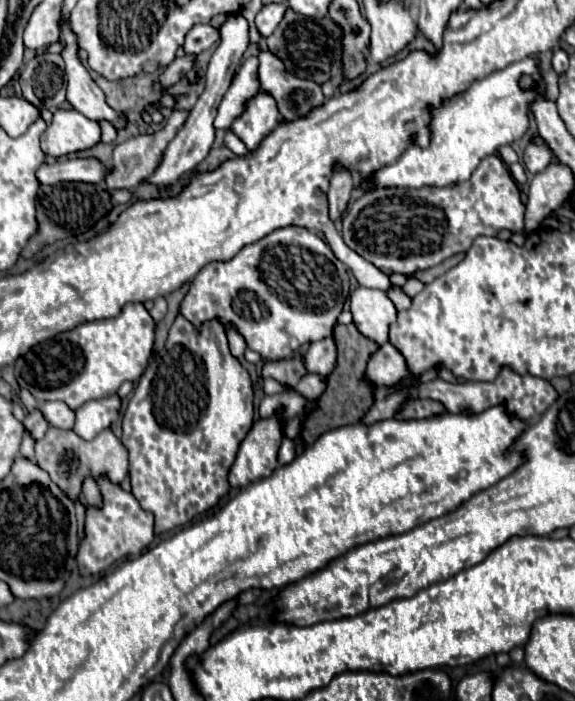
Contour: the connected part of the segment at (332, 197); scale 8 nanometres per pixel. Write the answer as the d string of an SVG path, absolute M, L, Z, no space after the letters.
M335 168L329 184L329 214L331 220L339 220L347 210L347 200L353 190L353 178L347 168Z

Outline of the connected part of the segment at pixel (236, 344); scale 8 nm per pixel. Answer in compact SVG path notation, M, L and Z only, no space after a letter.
M231 326L231 330L227 330L227 338L229 338L229 346L231 346L233 356L243 360L243 352L245 352L247 344L245 344L245 338L241 336L241 332L235 326Z

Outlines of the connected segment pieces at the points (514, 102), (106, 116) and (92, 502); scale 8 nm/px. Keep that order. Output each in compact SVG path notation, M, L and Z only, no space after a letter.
M525 58L509 64L503 70L497 70L481 80L475 80L463 94L457 94L449 100L443 100L441 106L431 108L431 142L427 148L417 146L415 142L405 148L405 152L397 158L395 164L383 166L373 174L361 174L361 188L443 188L455 182L469 180L471 172L477 164L497 152L497 146L511 144L519 140L527 132L527 112L529 100L535 100L537 94L543 94L543 88L537 90L521 90L519 78L523 74L533 76L543 84L539 66L535 58Z
M61 18L57 24L59 24L61 40L65 42L65 48L61 50L61 56L65 60L69 104L75 110L79 110L81 114L89 116L91 120L109 120L109 122L115 124L115 128L121 128L121 124L117 124L117 116L113 116L113 108L109 108L105 104L105 94L93 82L87 68L79 60L77 34L71 30L69 20Z
M85 480L85 484L83 484L83 496L85 496L85 500L87 500L89 506L95 506L95 508L103 506L101 490L99 490L99 486L93 480Z

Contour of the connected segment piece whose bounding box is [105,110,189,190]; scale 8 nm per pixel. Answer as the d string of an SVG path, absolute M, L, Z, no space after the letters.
M173 110L171 118L167 118L163 122L161 130L157 130L153 134L139 134L139 136L131 138L131 140L123 142L123 144L117 144L115 150L113 150L113 168L111 168L109 176L105 178L107 188L109 190L113 190L113 188L129 188L129 190L133 190L143 180L147 180L155 172L155 168L159 166L167 144L175 138L175 134L179 132L179 128L185 124L187 116L189 116L189 110Z

